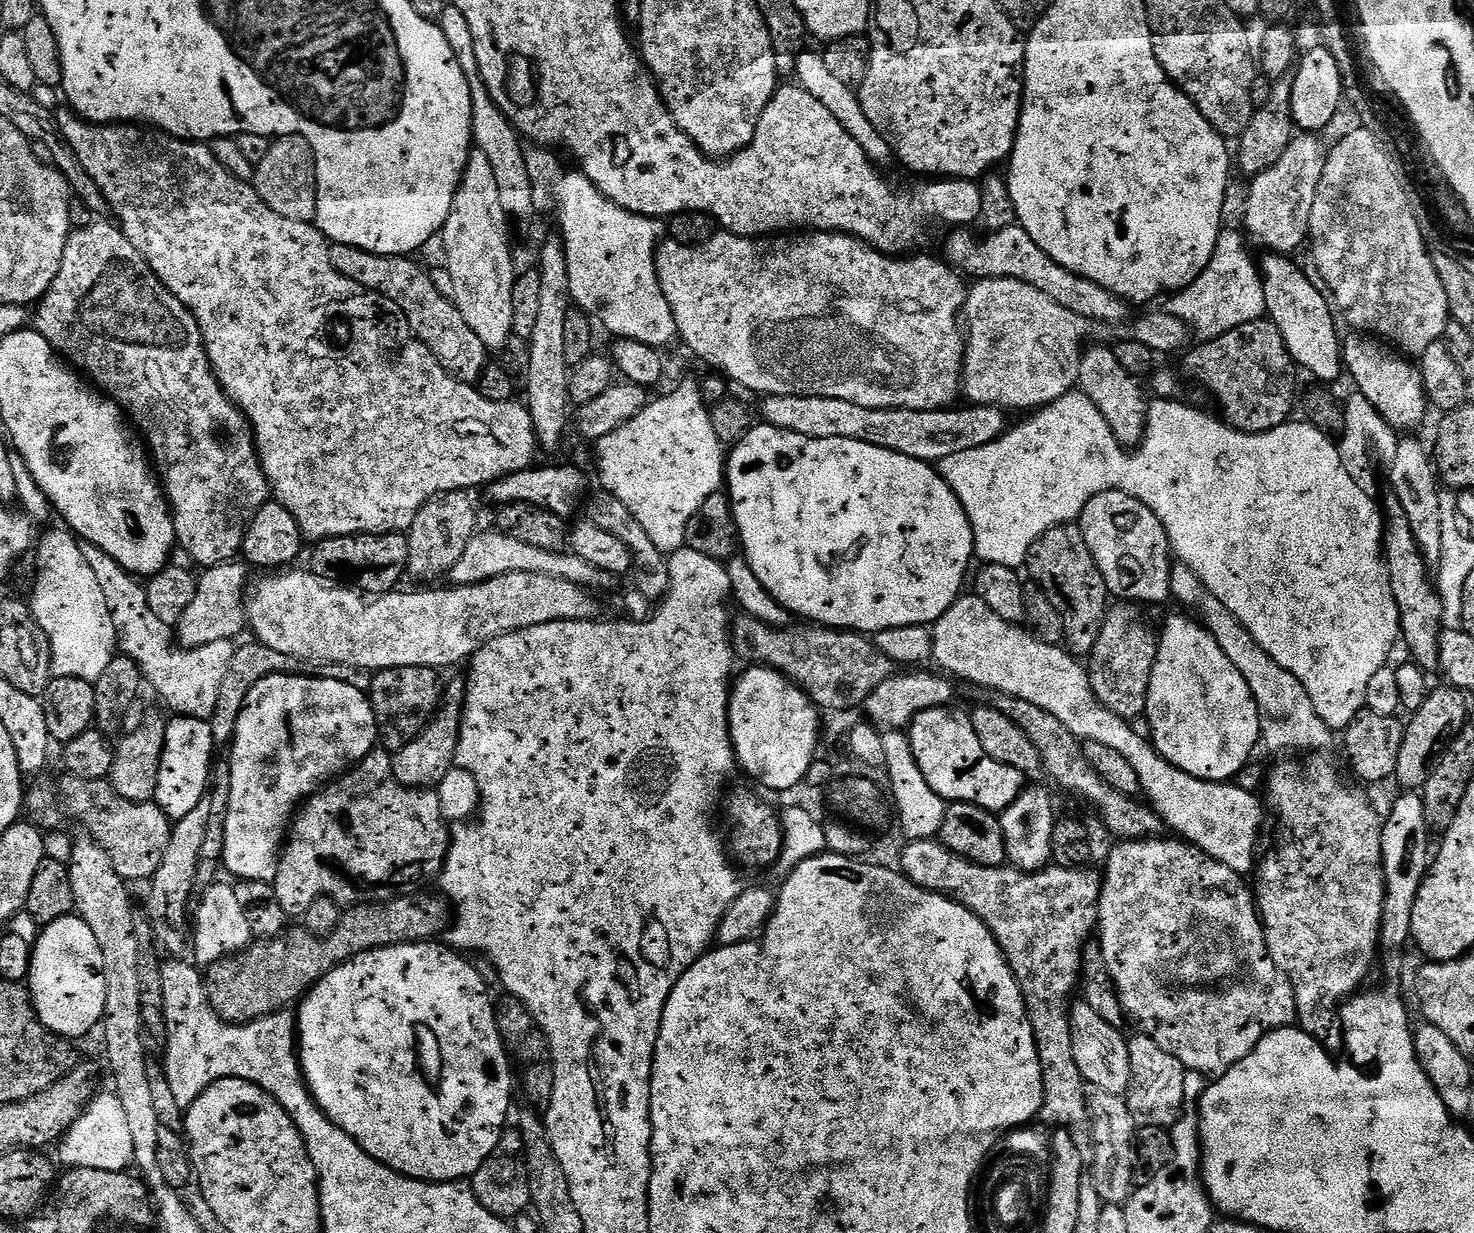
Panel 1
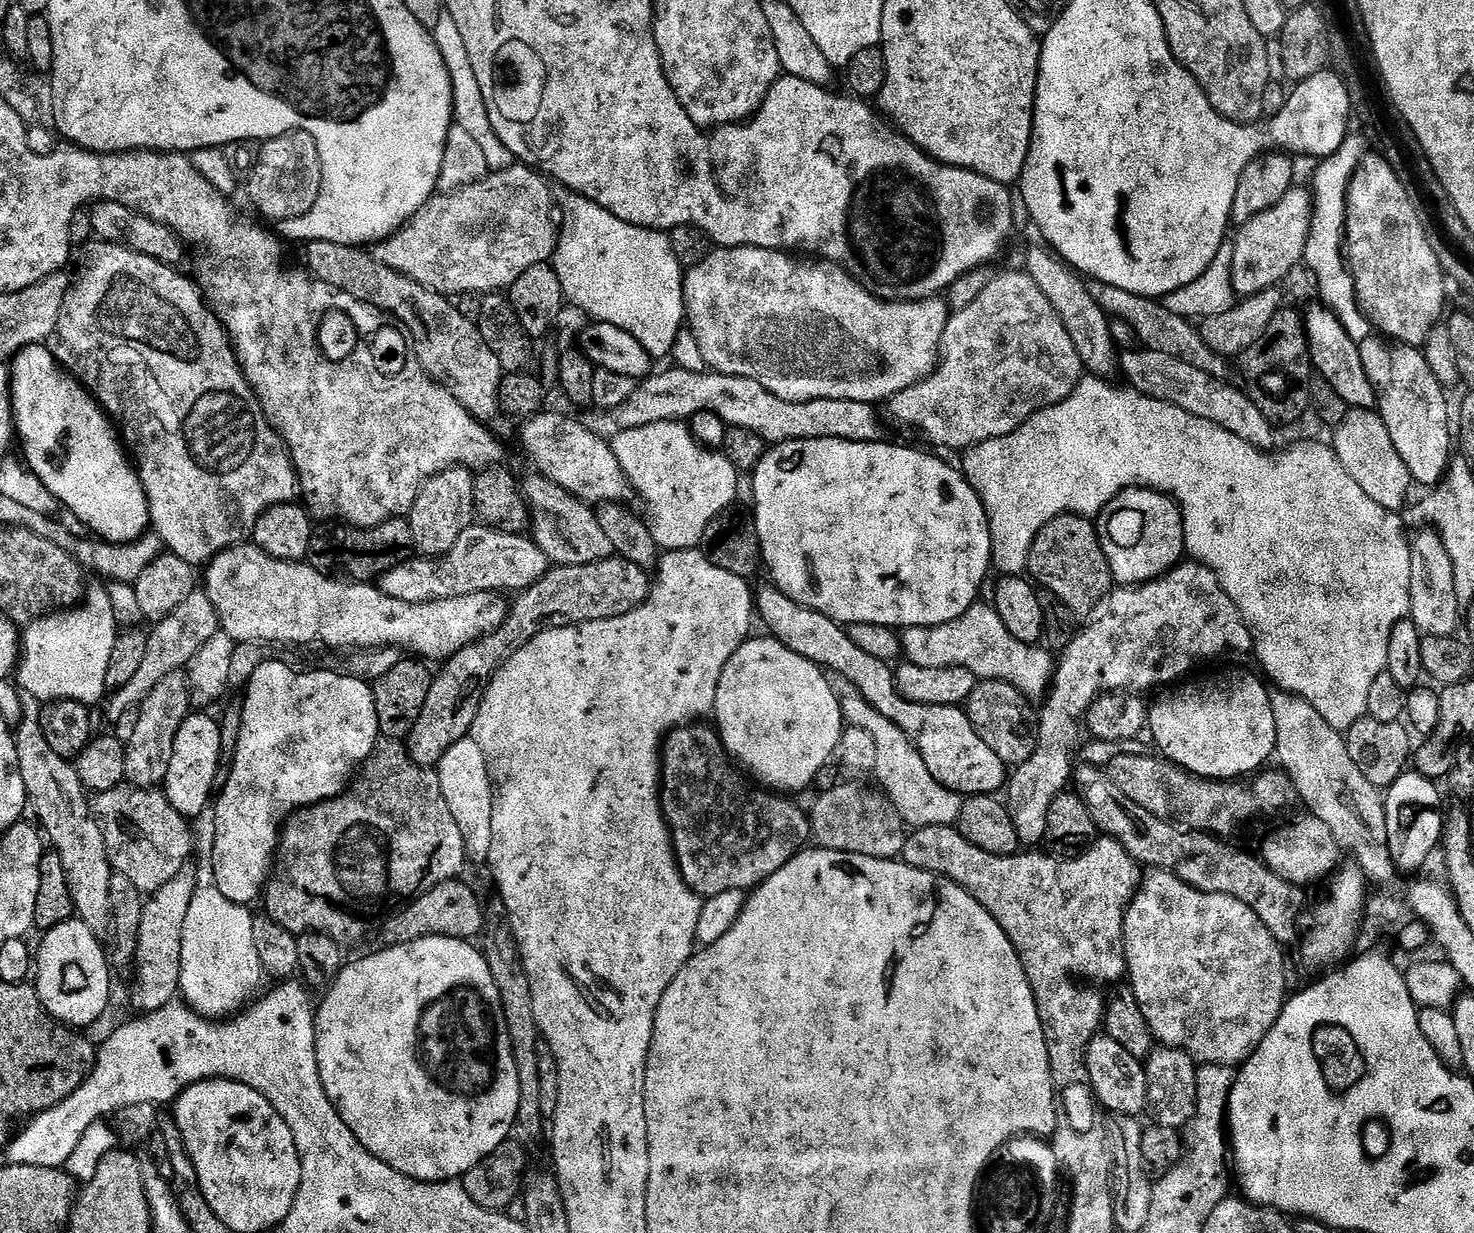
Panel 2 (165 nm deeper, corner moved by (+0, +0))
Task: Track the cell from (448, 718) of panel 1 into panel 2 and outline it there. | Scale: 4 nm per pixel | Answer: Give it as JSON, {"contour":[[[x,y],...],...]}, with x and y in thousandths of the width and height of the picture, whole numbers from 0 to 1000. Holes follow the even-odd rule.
{"contour":[[[419,449],[398,459],[381,457],[372,460],[367,470],[347,487],[344,501],[334,513],[329,513],[319,524],[303,533],[300,539],[301,543],[294,547],[289,573],[286,573],[286,579],[284,579],[284,586],[281,586],[278,598],[281,616],[288,623],[298,620],[303,608],[322,591],[331,554],[346,533],[357,524],[358,519],[374,509],[383,509],[387,506],[397,506],[401,503],[425,498],[439,487],[442,475],[443,471],[436,459]]]}

